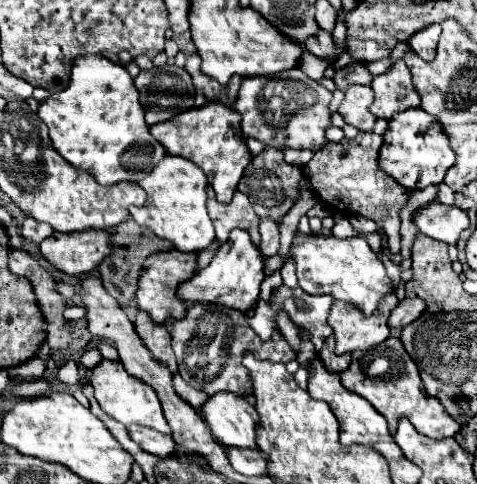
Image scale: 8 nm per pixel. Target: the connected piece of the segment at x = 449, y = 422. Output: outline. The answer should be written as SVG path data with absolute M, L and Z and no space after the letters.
M394 336L384 340L380 346L374 346L372 350L356 352L354 362L340 376L348 390L366 398L388 420L390 434L396 432L396 424L402 416L406 416L420 434L436 440L454 436L456 430L460 430L460 424L444 410L440 400L426 394L414 360L408 356L402 342Z

